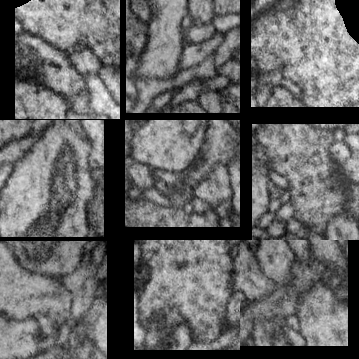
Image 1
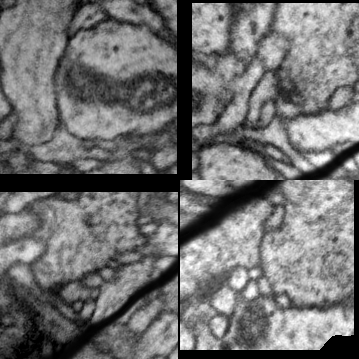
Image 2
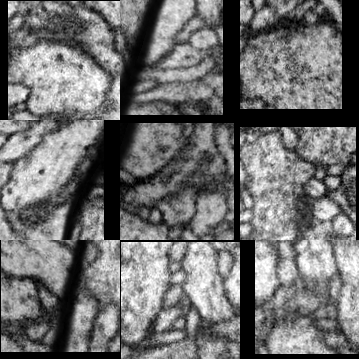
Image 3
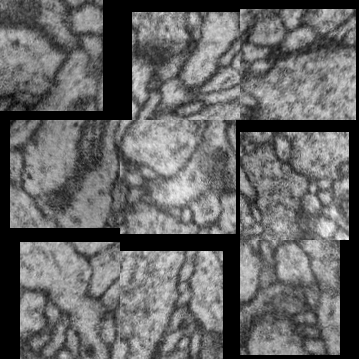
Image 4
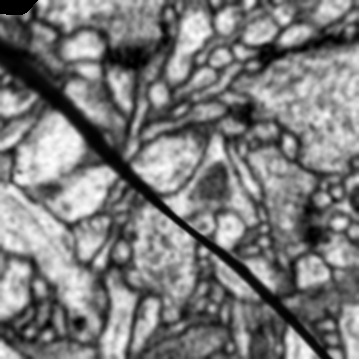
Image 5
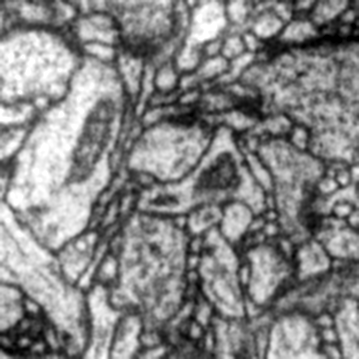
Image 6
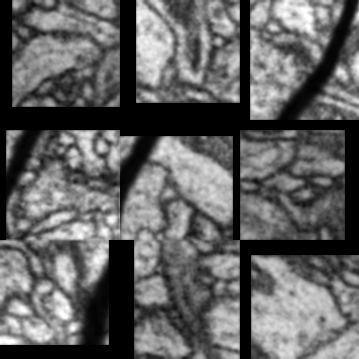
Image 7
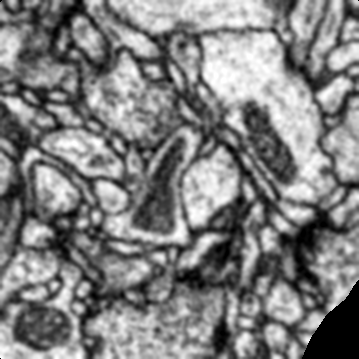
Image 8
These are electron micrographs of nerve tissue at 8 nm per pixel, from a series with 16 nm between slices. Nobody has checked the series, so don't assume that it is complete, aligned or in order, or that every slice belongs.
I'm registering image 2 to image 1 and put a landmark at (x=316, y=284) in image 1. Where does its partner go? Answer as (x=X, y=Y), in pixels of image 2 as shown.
(x=107, y=356)

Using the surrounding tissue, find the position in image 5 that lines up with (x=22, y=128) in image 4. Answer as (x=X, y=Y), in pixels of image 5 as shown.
(x=14, y=131)

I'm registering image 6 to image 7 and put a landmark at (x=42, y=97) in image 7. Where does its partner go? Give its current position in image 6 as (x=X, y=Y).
(x=23, y=306)

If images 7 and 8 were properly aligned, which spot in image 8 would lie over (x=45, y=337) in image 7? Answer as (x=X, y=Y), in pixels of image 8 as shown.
(x=274, y=327)

